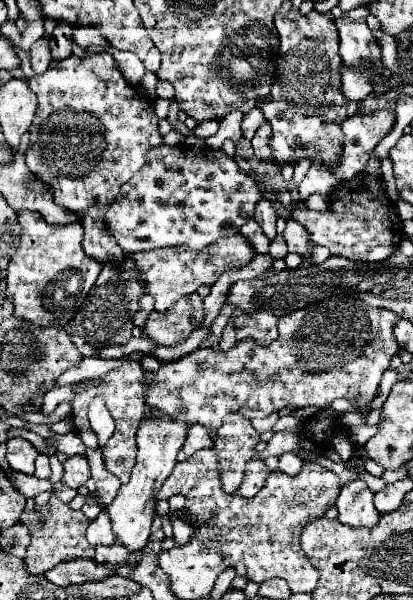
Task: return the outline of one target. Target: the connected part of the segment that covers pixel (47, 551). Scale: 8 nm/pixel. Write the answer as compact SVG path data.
M54 494L50 496L48 508L50 508L50 516L44 516L40 510L34 510L42 522L38 528L26 526L30 532L30 546L26 548L26 556L22 558L22 562L24 562L24 568L28 574L42 574L44 570L56 566L62 560L92 558L92 554L94 554L90 544L86 542L86 528L88 528L90 520L84 516L84 512L72 510L68 504L60 502Z

